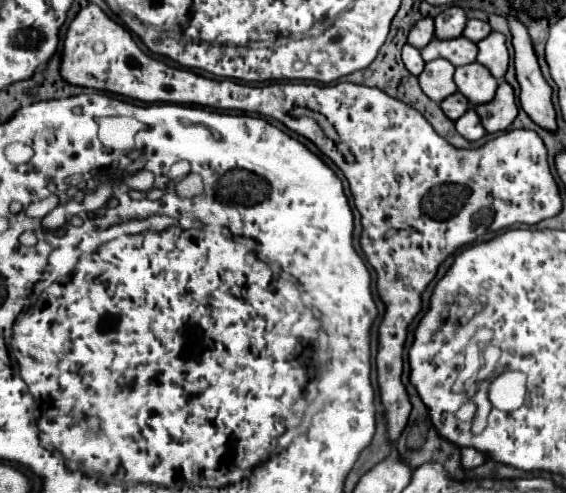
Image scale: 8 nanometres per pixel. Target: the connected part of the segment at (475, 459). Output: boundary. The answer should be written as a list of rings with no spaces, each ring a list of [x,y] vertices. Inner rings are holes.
[[[463,448],[461,450],[461,462],[463,462],[463,466],[465,468],[475,468],[475,466],[479,466],[479,464],[483,464],[489,456],[487,454],[483,454],[483,452],[479,452],[479,450],[475,450],[475,448]]]

